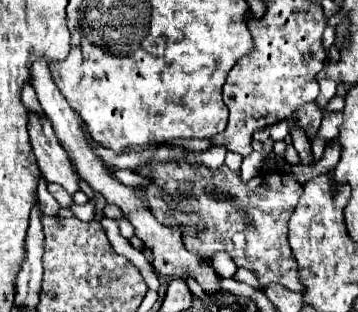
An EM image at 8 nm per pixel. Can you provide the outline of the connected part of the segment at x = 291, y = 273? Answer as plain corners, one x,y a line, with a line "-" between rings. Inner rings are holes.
184,160
146,164
136,172
154,180
154,186
148,186
148,208
162,224
174,226
176,222
164,218
164,212
170,208
170,204
160,198
160,186
166,188
166,192
174,198
178,210
200,214
198,224
186,224
182,230
184,246
190,252
196,252
198,256
212,256
220,250
226,250
238,266
258,274
260,288
268,286
270,282
278,282
292,292
304,290
296,258
292,256
288,244
288,220
302,196
302,184
288,178
282,170
260,170
256,178
244,184
240,174
226,166
212,172
204,166
192,166
-
176,192
184,192
186,196
194,198
178,200

